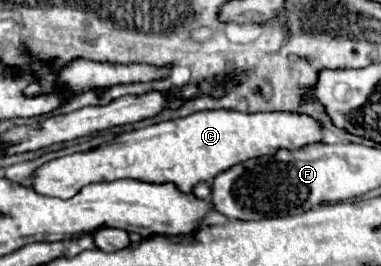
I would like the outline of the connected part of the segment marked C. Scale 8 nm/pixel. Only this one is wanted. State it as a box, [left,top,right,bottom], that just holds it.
[27,110,319,200]

